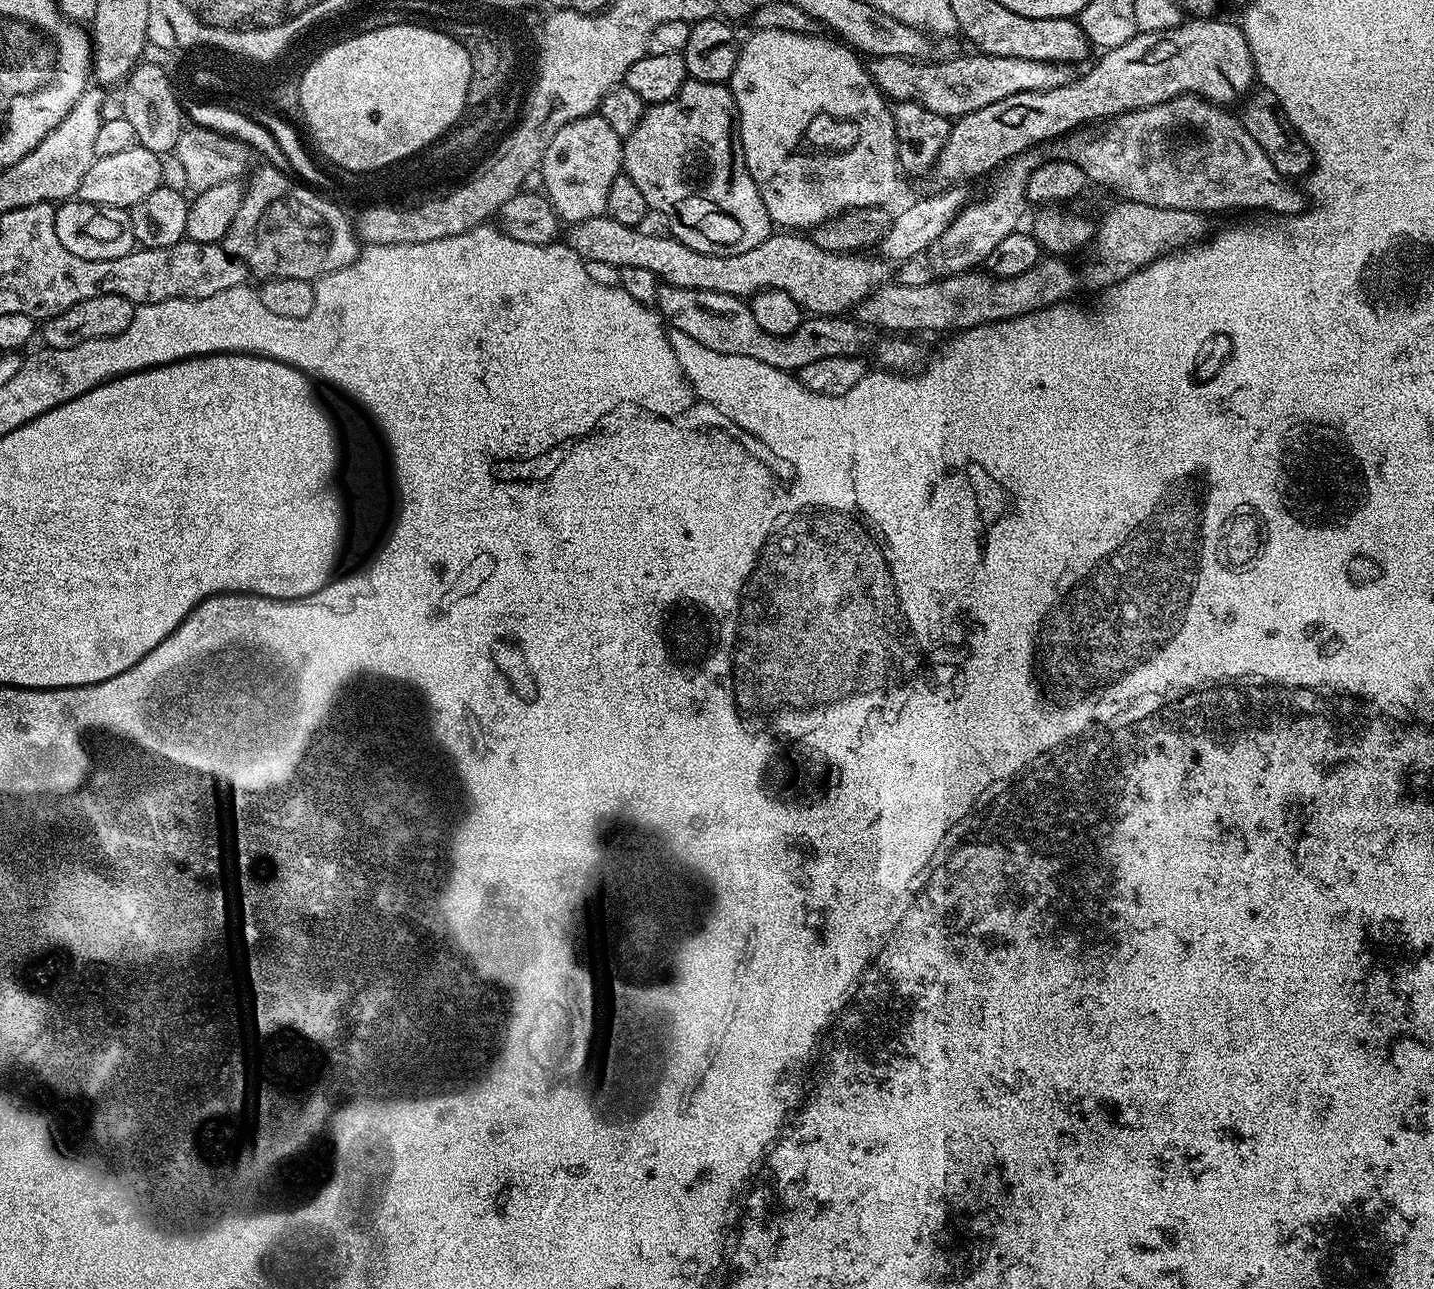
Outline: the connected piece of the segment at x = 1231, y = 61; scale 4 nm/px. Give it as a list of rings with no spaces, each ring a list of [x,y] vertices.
[[[1188,18],[1180,27],[1165,32],[1137,32],[1130,42],[1107,49],[1101,55],[1104,57],[1081,80],[1080,77],[1074,78],[1071,83],[1049,92],[1010,94],[1010,98],[1002,98],[1002,102],[990,102],[990,106],[982,106],[982,110],[959,117],[952,124],[952,132],[936,159],[934,176],[941,180],[941,185],[960,186],[968,182],[964,180],[976,180],[987,172],[995,173],[1001,166],[1023,157],[1027,153],[1024,151],[1035,144],[1044,144],[1055,136],[1064,138],[1075,133],[1079,124],[1088,124],[1091,120],[1108,122],[1123,112],[1158,106],[1158,102],[1166,102],[1175,96],[1201,96],[1211,104],[1239,105],[1253,91],[1256,68],[1252,65],[1250,46],[1244,37],[1243,27],[1239,23],[1231,24],[1228,20],[1216,19]]]

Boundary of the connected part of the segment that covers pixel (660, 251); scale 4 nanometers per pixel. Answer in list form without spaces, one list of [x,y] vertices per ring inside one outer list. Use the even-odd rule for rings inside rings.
[[[607,214],[583,220],[567,229],[566,243],[579,254],[581,260],[606,262],[615,268],[638,266],[650,270],[664,284],[673,284],[686,290],[718,290],[741,298],[751,298],[756,293],[773,288],[784,290],[798,302],[805,313],[813,316],[838,316],[848,314],[865,298],[894,276],[889,261],[876,254],[849,254],[822,250],[804,234],[780,230],[766,238],[754,250],[733,256],[711,256],[690,250],[682,241],[671,235],[651,236],[640,228],[622,226]]]

